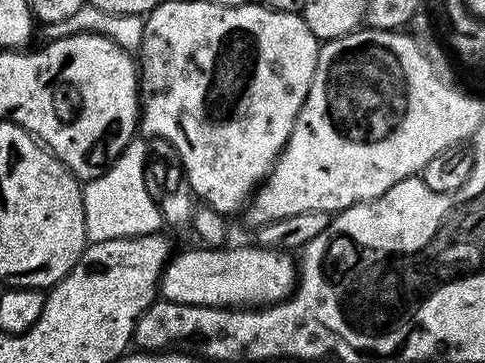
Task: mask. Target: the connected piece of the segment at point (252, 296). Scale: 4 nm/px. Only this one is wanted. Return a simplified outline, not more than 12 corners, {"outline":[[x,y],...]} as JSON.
{"outline":[[195,247],[164,267],[159,296],[210,307],[287,301],[289,254]]}

